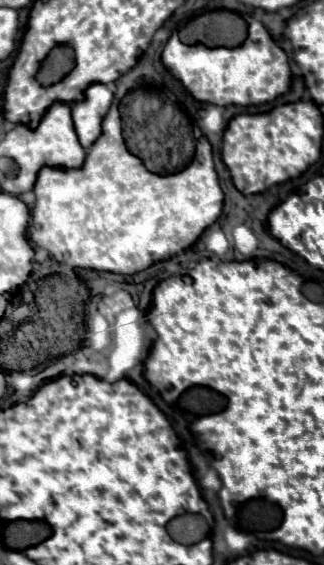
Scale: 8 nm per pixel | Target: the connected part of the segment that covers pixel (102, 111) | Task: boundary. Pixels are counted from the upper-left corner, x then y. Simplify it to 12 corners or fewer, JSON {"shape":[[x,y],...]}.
{"shape":[[95,83],[73,103],[73,121],[87,149],[101,135],[113,93]]}

